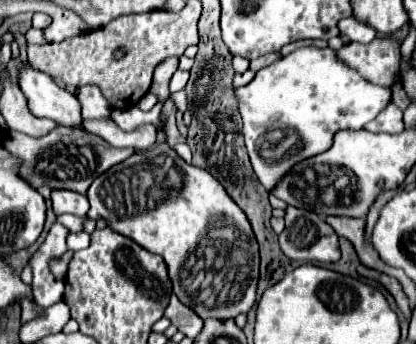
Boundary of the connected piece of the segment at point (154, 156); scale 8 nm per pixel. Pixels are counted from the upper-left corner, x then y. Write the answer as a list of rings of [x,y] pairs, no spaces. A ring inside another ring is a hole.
[[[166,143],[154,145],[146,151],[138,151],[130,159],[114,165],[108,173],[96,177],[96,181],[88,189],[88,199],[90,219],[106,219],[110,229],[164,257],[168,265],[168,275],[172,279],[174,295],[184,305],[188,305],[200,319],[234,319],[240,313],[248,313],[254,305],[260,255],[256,237],[246,215],[208,171],[188,165]],[[188,253],[200,255],[204,263],[188,263]]]

